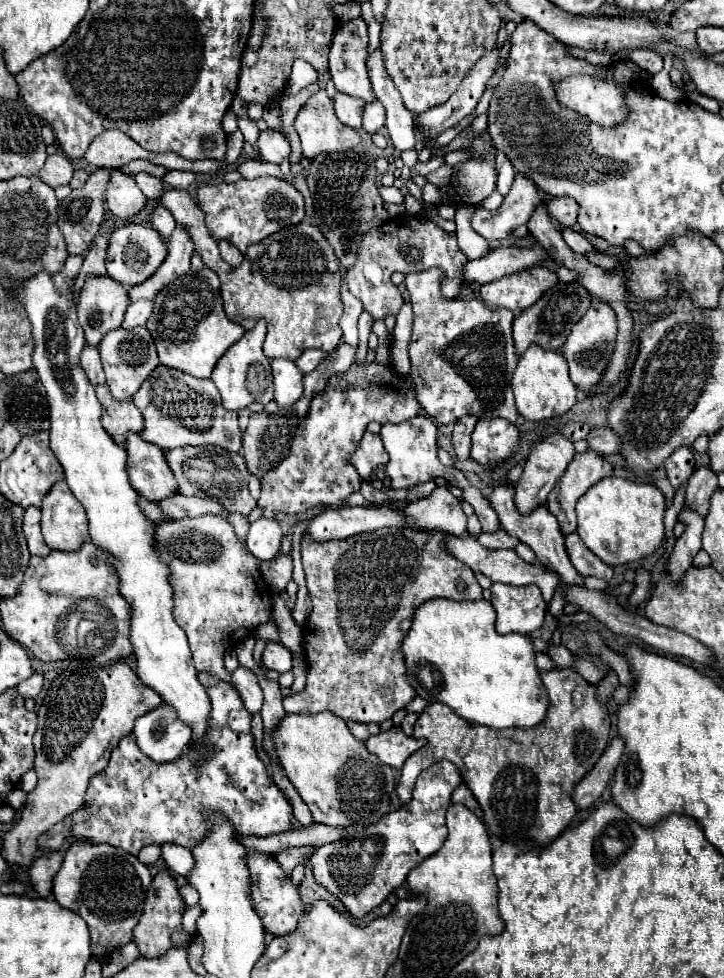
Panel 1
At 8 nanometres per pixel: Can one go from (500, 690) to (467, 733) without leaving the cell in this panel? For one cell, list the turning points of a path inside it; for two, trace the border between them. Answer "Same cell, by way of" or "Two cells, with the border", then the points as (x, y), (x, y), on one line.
Two cells, with the border (441, 703), (449, 706), (460, 718), (464, 718), (464, 720), (474, 724), (481, 724), (496, 730), (513, 727), (522, 728)

